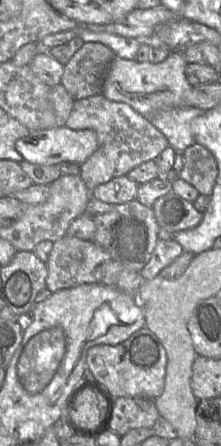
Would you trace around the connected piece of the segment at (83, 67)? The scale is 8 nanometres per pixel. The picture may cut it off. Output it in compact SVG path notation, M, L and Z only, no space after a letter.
M85 43L64 67L61 84L74 100L102 94L110 63L117 58L106 45Z

